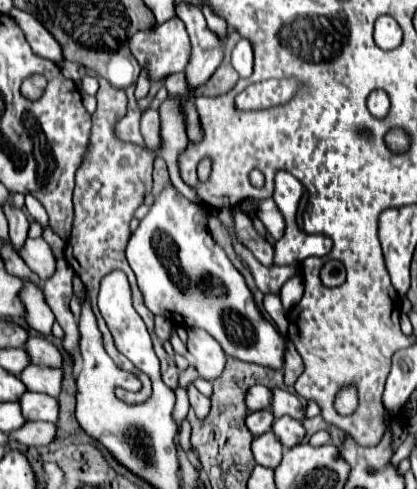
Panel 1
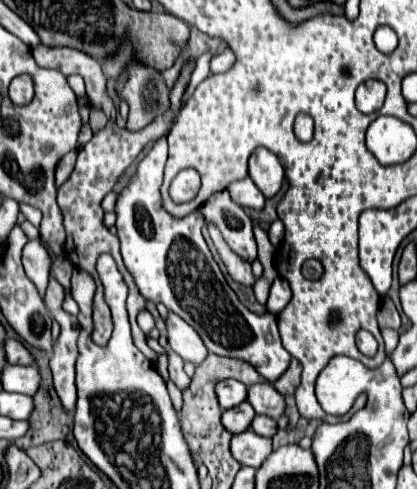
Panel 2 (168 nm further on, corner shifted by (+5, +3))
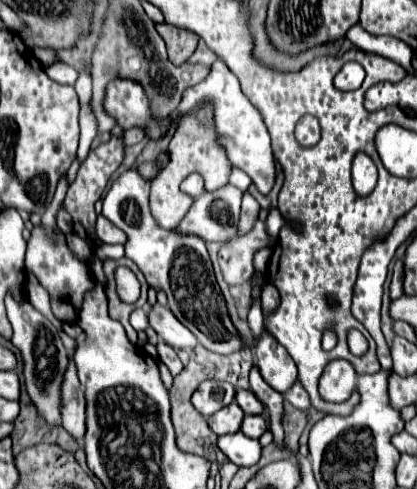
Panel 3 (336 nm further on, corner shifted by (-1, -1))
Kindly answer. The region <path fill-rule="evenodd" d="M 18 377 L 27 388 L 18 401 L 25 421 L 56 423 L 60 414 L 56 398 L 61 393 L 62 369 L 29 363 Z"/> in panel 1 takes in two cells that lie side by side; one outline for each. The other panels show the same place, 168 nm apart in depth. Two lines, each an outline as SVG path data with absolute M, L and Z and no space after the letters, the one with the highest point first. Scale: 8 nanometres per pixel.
M29 363L18 377L29 392L48 394L53 398L58 398L61 393L63 372L60 368Z
M27 391L19 398L18 404L25 421L56 423L60 414L58 400L48 394Z

